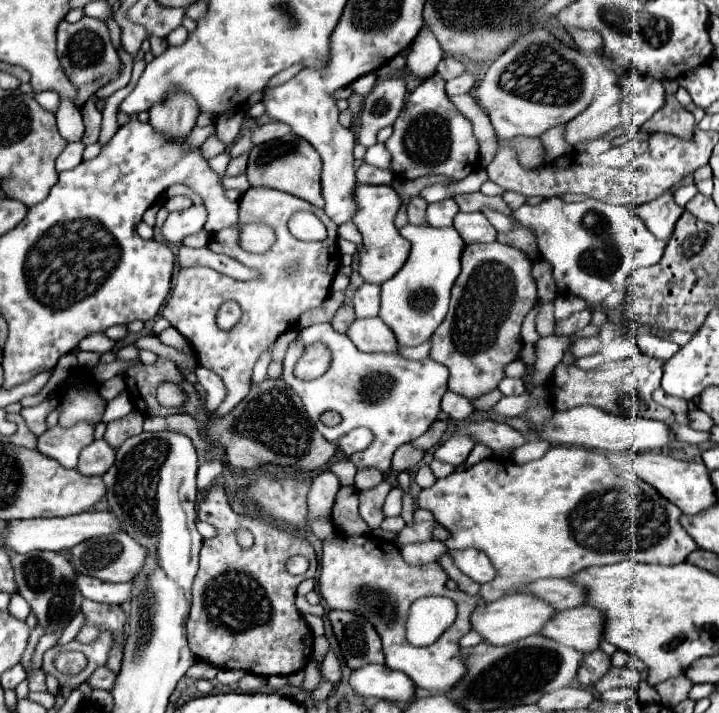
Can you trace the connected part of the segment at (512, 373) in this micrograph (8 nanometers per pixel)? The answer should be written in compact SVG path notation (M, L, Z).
M521 359L511 362L505 368L505 375L508 377L525 379L529 375L529 372L530 367L528 367L527 371L527 365Z

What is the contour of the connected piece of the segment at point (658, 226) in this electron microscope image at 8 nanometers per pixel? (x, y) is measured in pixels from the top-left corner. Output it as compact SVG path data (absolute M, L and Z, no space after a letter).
M667 190L663 192L659 198L645 202L645 204L637 204L635 206L635 214L643 220L643 224L649 228L649 232L661 240L669 240L671 232L675 228L675 222L679 220L679 216L685 212L683 206L679 206L673 200L673 192Z

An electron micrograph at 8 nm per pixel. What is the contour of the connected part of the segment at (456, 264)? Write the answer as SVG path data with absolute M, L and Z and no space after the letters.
M407 224L401 232L411 242L411 254L403 268L383 284L379 318L395 332L399 346L417 346L431 338L447 314L451 286L461 272L465 242L453 226L433 228Z

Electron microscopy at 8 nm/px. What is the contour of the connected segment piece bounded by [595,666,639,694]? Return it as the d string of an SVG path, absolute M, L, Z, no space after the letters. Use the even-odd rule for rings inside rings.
M627 666L627 668L611 668L609 674L603 676L603 680L599 680L595 684L595 690L599 694L603 694L603 692L615 688L615 686L637 686L637 682L639 682L637 672L631 666Z

